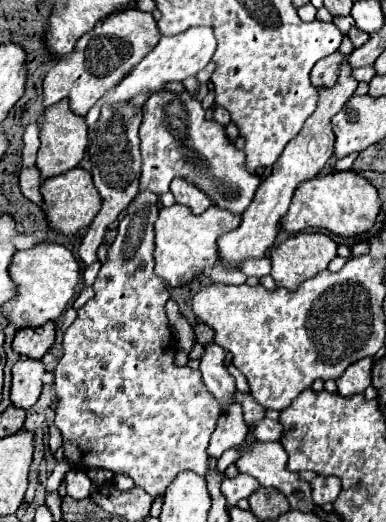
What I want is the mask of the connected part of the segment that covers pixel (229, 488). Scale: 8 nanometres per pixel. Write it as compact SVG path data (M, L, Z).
M238 474L236 478L222 480L222 492L230 506L234 506L240 498L248 498L252 492L256 492L256 488L260 488L260 484L256 484L256 478L246 474Z

